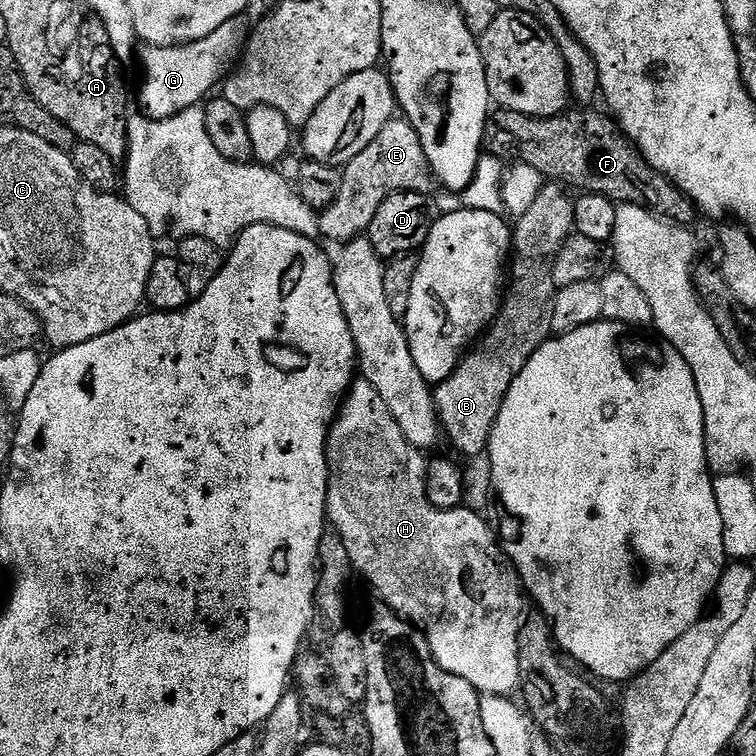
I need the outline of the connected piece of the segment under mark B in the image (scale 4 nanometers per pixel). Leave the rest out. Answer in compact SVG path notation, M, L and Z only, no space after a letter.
M556 182L545 183L544 189L534 198L530 210L515 221L510 249L510 279L502 296L500 311L490 327L479 337L478 343L461 359L460 364L441 384L435 385L436 413L440 415L441 429L446 433L454 447L464 456L476 456L488 447L492 436L494 422L502 410L502 402L518 374L530 362L530 358L553 335L552 315L558 285L554 278L554 264L564 243L573 235L574 200L568 197L569 189Z

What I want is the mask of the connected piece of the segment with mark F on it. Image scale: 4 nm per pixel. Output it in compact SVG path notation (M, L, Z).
M496 110L491 113L486 148L493 157L517 156L521 165L540 172L541 177L563 182L581 193L593 192L615 200L617 205L636 204L681 226L688 226L698 209L687 194L663 172L656 172L636 145L607 111L565 110L557 116L527 116Z

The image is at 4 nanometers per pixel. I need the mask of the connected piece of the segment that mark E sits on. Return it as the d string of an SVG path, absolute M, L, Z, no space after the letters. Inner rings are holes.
M393 118L380 131L378 138L362 150L346 165L342 171L342 190L338 190L338 198L319 213L320 236L328 240L347 242L363 237L367 233L370 222L374 222L374 214L386 198L395 192L431 193L434 177L432 167L428 165L426 150L422 150L422 142L414 130L414 126L403 118Z

